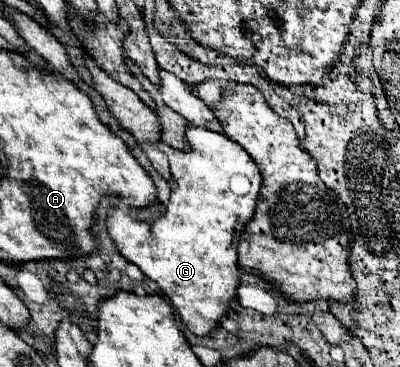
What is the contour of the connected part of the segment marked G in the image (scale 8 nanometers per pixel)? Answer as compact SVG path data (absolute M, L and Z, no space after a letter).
M188 127L186 139L192 145L190 153L168 147L166 143L158 143L158 149L164 151L170 159L172 173L172 195L168 209L154 223L138 223L126 217L118 209L110 209L108 217L108 233L116 243L118 251L134 263L148 279L158 283L158 287L166 293L172 307L178 311L182 323L198 337L210 337L214 329L220 325L220 319L230 311L232 301L238 297L236 289L240 287L240 269L234 231L244 229L256 209L258 191L262 185L260 167L252 161L252 157L232 139L222 133L214 133L202 127Z

